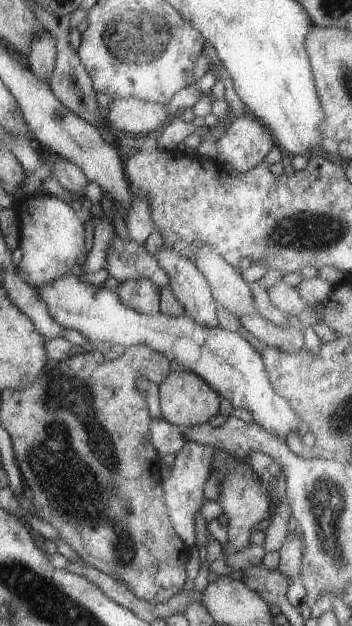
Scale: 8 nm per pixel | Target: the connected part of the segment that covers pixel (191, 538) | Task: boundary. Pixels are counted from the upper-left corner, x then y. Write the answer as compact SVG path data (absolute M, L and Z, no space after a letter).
M184 441L180 450L175 454L174 462L170 465L170 476L161 480L160 488L163 492L163 502L167 508L169 525L174 532L190 547L199 541L199 523L195 517L198 516L200 507L205 502L203 486L211 470L211 459L215 450L210 445Z

